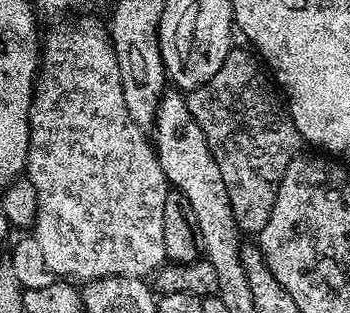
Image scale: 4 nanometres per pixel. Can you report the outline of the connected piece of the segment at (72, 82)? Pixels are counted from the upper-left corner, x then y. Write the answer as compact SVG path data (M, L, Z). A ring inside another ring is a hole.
M84 20L80 28L56 28L45 35L40 70L28 115L26 180L36 191L34 235L53 277L87 282L103 276L148 278L165 263L162 209L170 185L145 129L130 118L122 98L118 58L105 25Z

